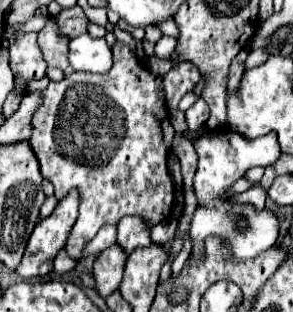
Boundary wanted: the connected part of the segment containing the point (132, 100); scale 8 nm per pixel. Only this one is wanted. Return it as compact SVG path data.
M122 41L112 45L112 55L114 65L108 73L98 75L74 71L58 83L50 81L42 91L42 103L34 111L32 135L28 139L40 163L42 177L54 185L54 195L68 195L70 189L78 189L80 213L64 247L76 261L82 259L84 245L102 225L116 225L124 215L138 215L154 227L164 221L174 207L174 181L166 165L174 127L162 99L162 77L148 71L142 59L138 59Z

